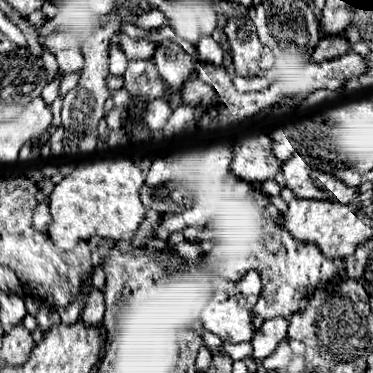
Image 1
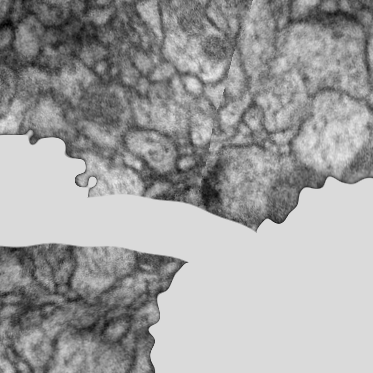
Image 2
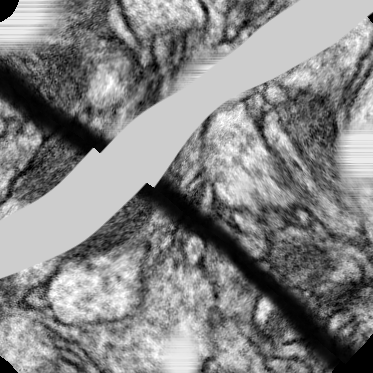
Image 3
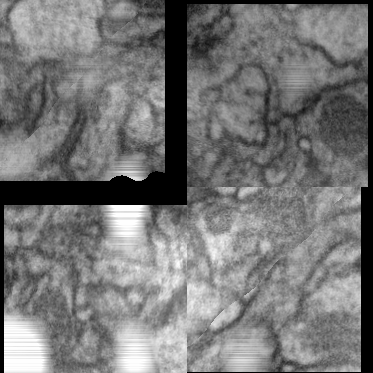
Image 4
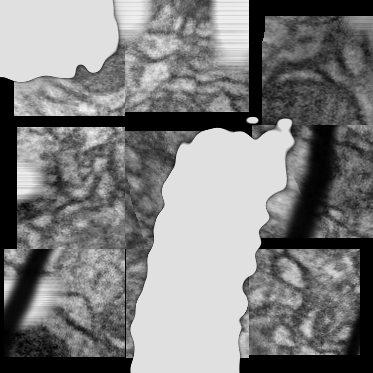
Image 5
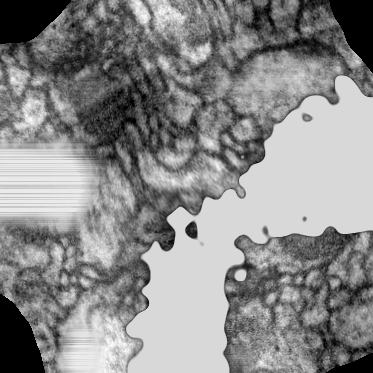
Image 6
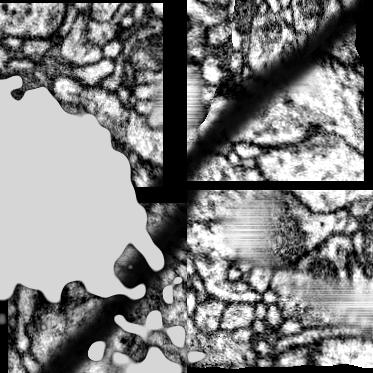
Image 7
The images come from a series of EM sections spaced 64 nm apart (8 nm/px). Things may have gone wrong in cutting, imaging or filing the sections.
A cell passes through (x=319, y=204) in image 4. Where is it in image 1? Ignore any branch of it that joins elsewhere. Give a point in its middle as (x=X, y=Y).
(x=337, y=15)

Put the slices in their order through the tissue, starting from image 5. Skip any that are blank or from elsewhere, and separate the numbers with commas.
5, 1, 4, 7, 2, 3, 6

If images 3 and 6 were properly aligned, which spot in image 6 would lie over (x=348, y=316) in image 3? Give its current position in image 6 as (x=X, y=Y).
(x=72, y=32)

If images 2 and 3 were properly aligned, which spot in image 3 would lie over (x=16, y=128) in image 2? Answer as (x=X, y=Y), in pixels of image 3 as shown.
(x=356, y=197)

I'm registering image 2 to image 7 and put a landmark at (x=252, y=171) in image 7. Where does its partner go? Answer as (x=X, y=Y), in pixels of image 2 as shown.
(x=288, y=159)

